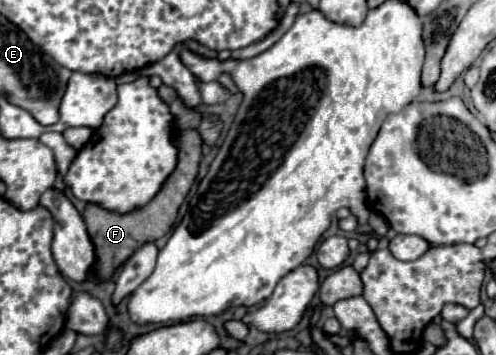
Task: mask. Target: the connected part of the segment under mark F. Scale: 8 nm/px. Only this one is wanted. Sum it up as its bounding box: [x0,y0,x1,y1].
[83,130,201,280]

